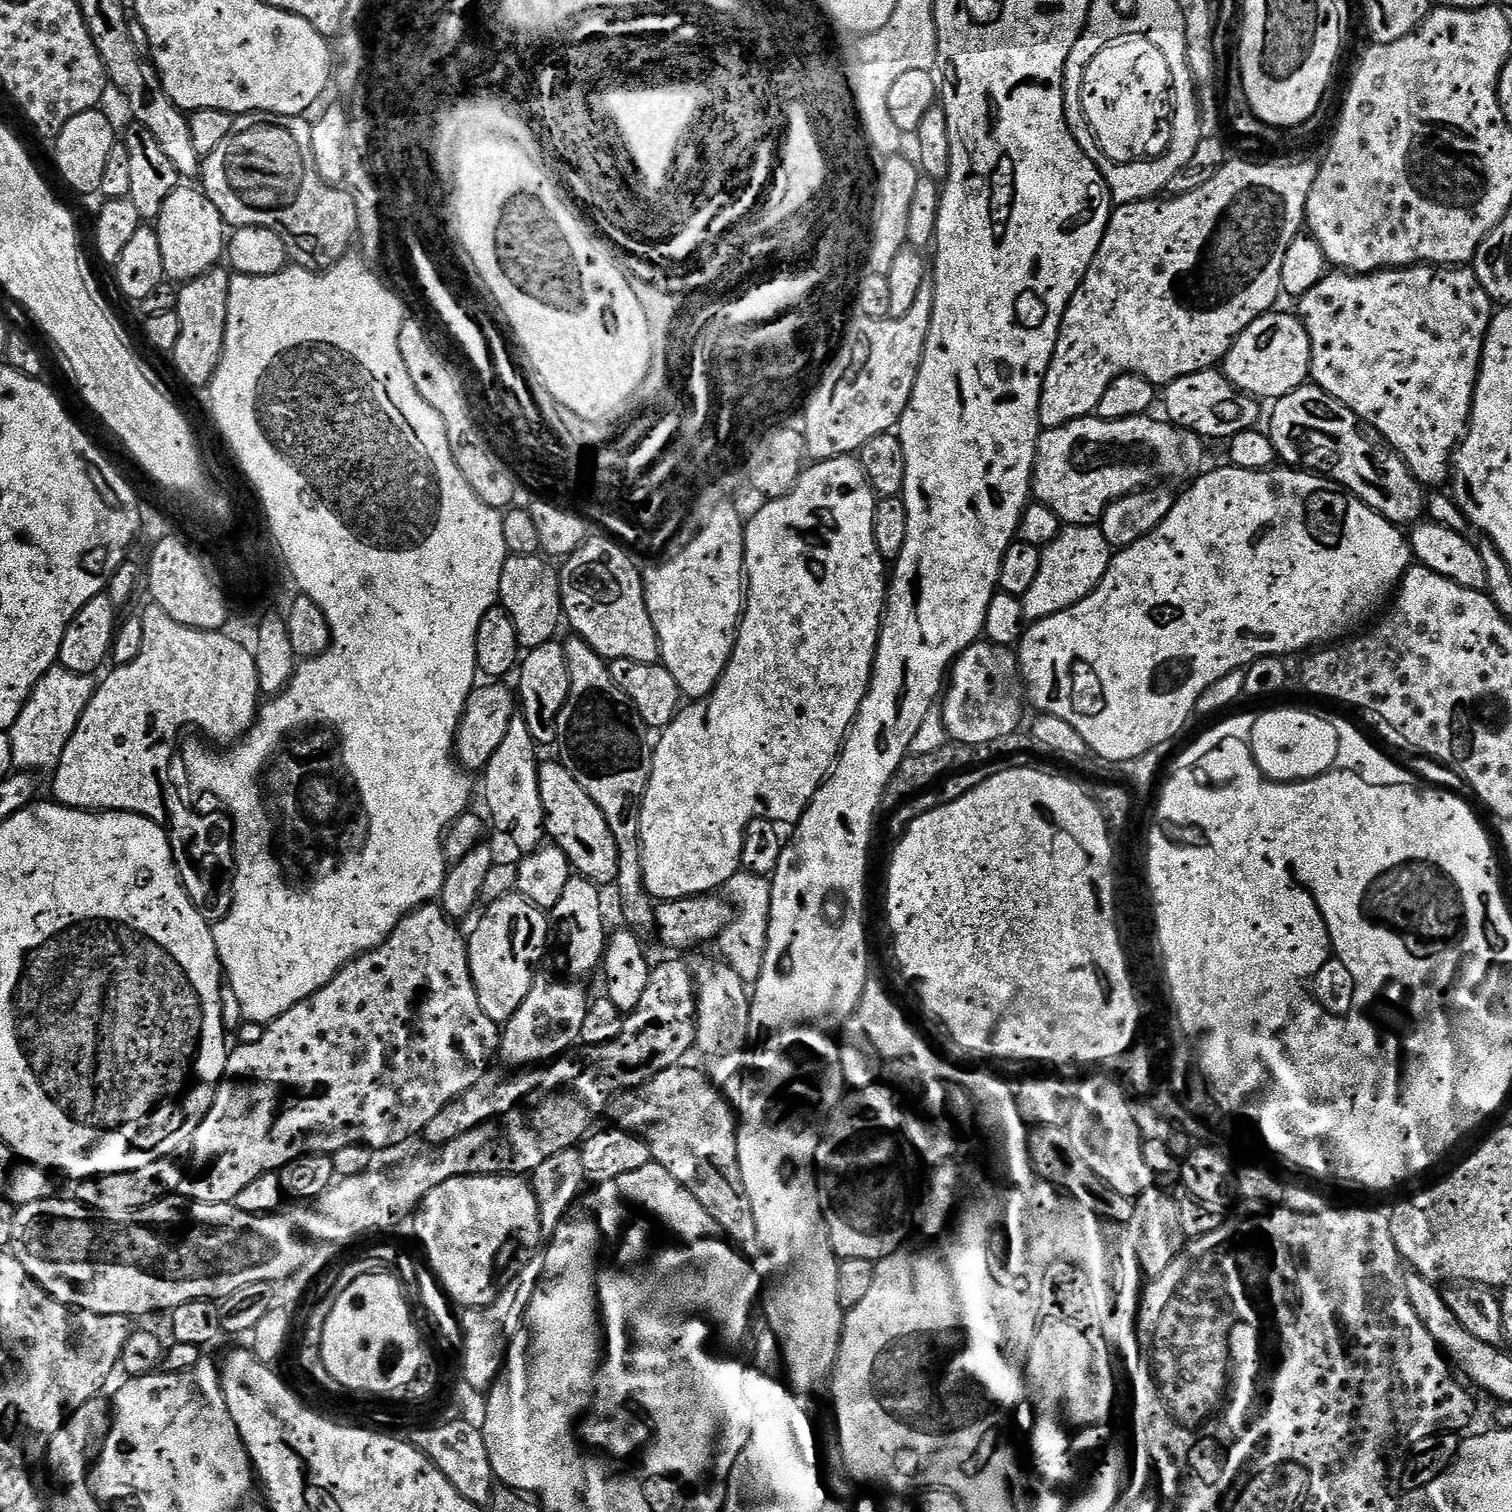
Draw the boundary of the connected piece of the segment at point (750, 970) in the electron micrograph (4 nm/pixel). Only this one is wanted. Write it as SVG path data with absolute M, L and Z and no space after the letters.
M741 870L728 879L724 894L729 903L736 906L736 911L731 923L717 937L716 946L719 946L721 952L719 955L724 962L735 970L745 984L752 986L761 976L768 945L770 902L772 901L771 881L765 876Z

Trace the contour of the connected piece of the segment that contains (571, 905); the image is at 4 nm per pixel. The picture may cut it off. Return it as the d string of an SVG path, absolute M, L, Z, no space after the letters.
M574 874L562 889L562 898L558 898L558 906L550 909L550 916L554 921L554 948L556 944L565 966L568 967L569 977L584 978L580 976L590 975L595 968L597 971L604 963L606 929L602 922L599 892L600 889L593 880Z

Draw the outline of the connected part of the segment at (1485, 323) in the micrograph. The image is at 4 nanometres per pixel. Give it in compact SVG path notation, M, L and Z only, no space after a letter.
M1423 262L1406 268L1390 268L1367 274L1332 270L1322 278L1322 282L1318 282L1318 286L1314 286L1314 290L1299 297L1298 304L1300 304L1298 315L1303 320L1306 334L1310 338L1311 383L1326 390L1334 398L1338 398L1338 402L1342 402L1350 410L1354 410L1359 420L1364 421L1365 424L1371 424L1373 429L1384 437L1384 443L1402 457L1419 484L1432 490L1447 485L1452 474L1456 450L1468 430L1468 421L1472 419L1472 399L1476 393L1476 380L1480 377L1480 359L1484 356L1484 339L1488 336L1488 328L1492 325L1494 315L1494 301L1478 282L1475 271L1468 266L1433 266Z

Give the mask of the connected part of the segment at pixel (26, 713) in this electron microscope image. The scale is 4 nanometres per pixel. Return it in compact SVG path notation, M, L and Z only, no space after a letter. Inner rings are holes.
M59 666L50 669L38 681L36 689L24 703L22 714L18 714L18 718L10 730L17 769L31 770L36 774L40 774L43 768L55 769L56 765L60 763L66 742L70 742L97 687L97 681L92 676L74 674Z

